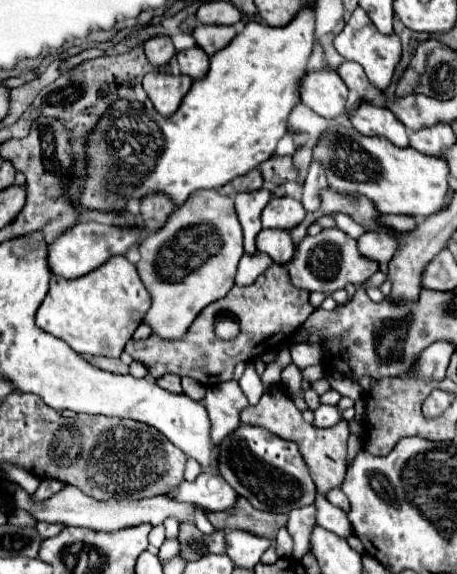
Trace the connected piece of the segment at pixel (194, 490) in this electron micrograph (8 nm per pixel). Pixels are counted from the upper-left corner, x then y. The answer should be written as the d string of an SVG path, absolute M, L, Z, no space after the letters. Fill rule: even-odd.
M201 473L193 483L183 481L165 495L183 503L199 505L205 511L225 511L237 501L235 489L217 473Z

